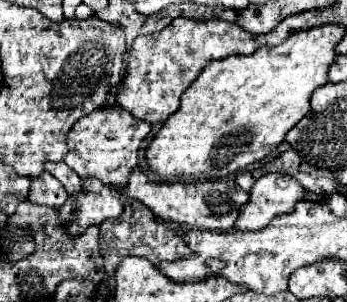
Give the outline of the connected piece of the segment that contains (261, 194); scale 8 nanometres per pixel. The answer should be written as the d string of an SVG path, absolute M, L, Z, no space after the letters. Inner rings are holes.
M267 173L249 191L249 201L241 209L235 229L261 229L273 217L295 211L295 203L301 201L305 189L287 175Z

